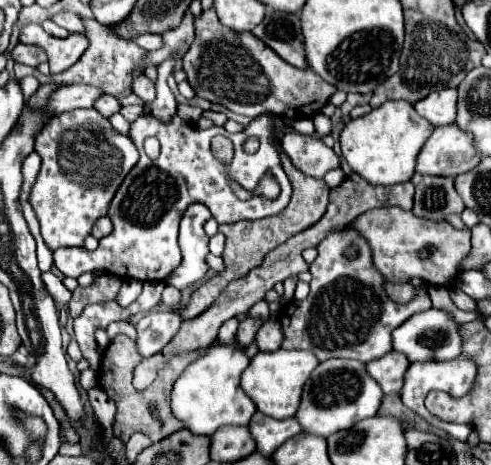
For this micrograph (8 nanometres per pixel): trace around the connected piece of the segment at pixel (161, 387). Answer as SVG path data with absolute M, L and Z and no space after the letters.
M123 334L115 336L109 344L109 348L103 352L103 358L101 358L101 366L97 370L97 386L109 396L115 400L117 404L117 420L115 420L115 438L127 442L131 438L131 434L135 432L141 432L145 436L149 436L153 442L159 442L167 436L171 436L173 432L181 430L183 428L183 422L177 420L171 412L171 388L173 388L173 382L177 380L177 372L181 376L181 372L195 360L199 358L201 354L205 352L191 352L191 354L181 354L181 356L175 356L173 358L173 376L165 376L155 380L149 390L135 390L132 384L133 368L137 366L143 359L135 348L135 342Z

